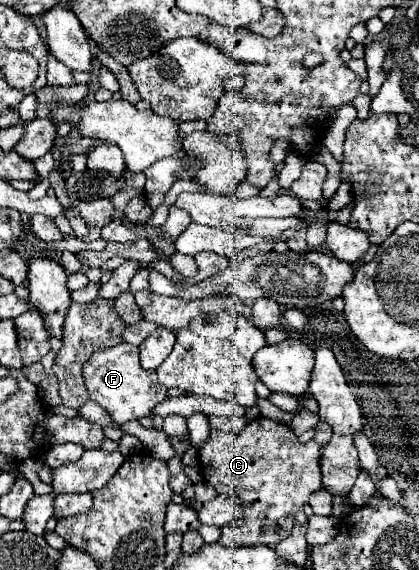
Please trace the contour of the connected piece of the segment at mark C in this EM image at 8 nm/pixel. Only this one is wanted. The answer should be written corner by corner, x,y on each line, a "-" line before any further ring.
258,416
238,434
218,432
212,428
210,440
198,450
198,466
206,484
218,494
236,500
242,508
242,518
222,528
220,542
224,546
254,546
264,544
274,548
292,532
292,518
300,512
312,492
322,488
320,456
324,444
332,438
332,428
318,422
316,436
300,444
296,434
280,422

